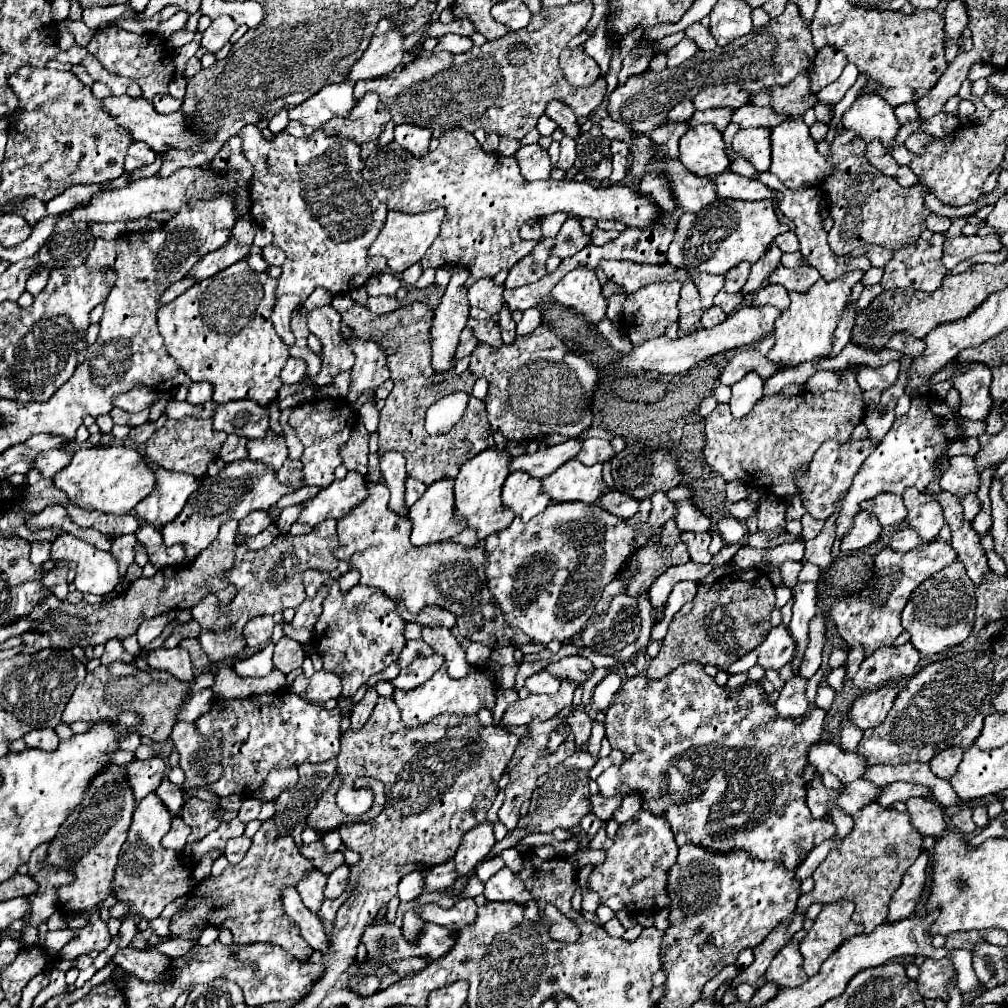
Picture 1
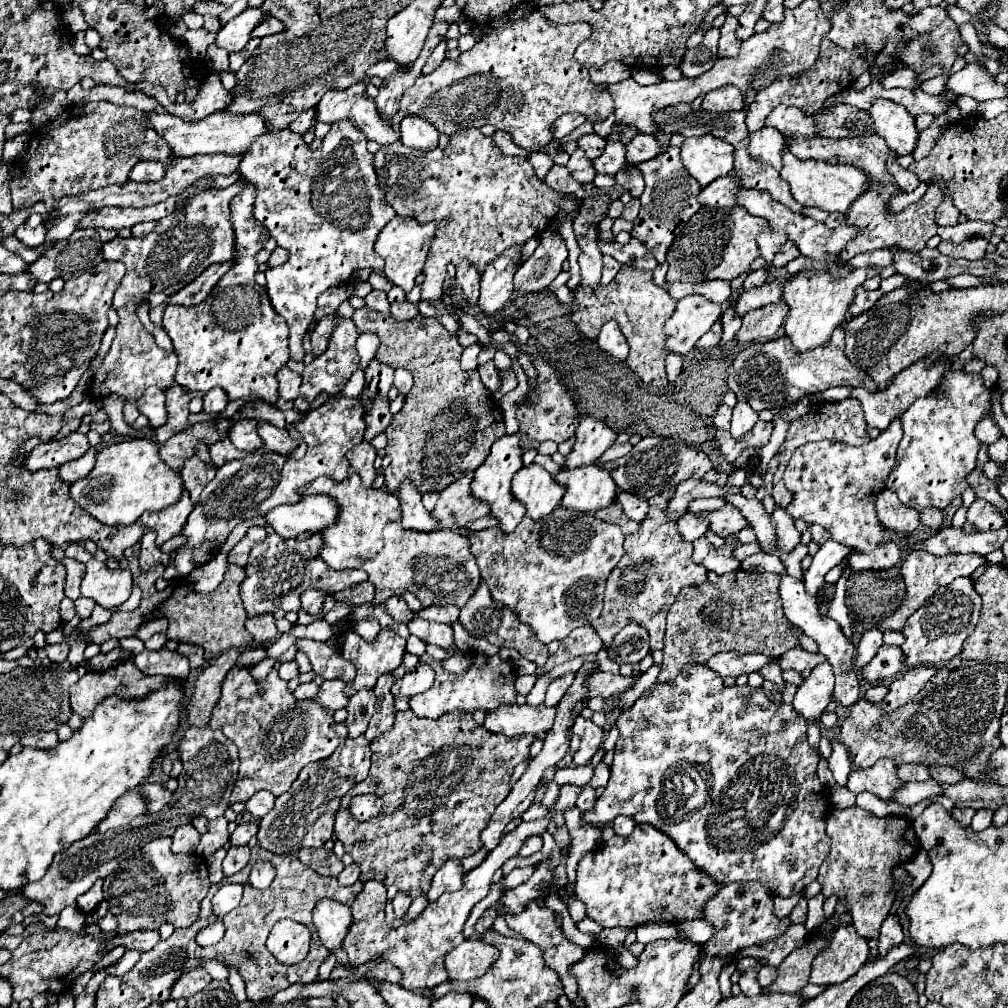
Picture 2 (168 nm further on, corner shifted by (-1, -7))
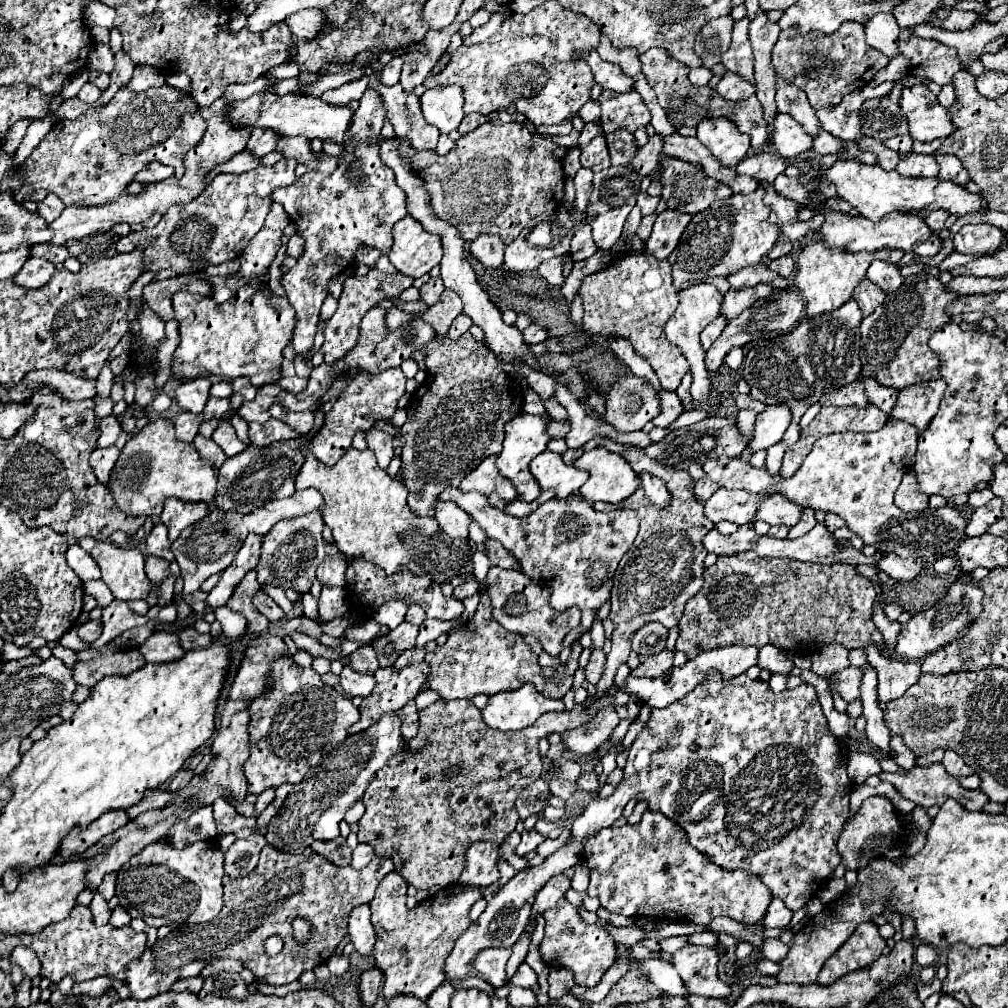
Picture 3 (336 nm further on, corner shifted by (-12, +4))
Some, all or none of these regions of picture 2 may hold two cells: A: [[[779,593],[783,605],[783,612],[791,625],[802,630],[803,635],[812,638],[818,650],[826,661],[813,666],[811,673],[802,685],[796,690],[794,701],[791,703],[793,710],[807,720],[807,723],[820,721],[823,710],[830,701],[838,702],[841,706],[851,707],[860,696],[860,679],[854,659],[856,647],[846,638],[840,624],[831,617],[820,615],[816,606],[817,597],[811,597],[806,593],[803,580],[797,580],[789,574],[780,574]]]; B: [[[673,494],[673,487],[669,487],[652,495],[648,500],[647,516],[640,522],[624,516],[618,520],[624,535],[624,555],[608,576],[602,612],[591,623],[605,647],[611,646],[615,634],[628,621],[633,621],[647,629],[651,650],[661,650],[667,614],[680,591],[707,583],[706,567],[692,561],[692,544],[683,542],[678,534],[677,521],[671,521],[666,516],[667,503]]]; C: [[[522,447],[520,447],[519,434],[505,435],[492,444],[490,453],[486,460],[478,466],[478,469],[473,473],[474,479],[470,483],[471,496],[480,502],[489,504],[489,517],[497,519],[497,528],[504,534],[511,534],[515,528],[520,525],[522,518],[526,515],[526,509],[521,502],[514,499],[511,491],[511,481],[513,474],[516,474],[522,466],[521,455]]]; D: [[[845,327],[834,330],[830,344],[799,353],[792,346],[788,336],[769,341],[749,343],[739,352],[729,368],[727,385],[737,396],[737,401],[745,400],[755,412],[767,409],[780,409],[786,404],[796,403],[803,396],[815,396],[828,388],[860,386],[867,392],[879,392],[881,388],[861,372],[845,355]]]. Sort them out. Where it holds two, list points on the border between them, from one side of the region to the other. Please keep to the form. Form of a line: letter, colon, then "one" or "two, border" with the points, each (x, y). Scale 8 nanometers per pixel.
A: two, border (826, 661), (829, 663), (834, 677), (831, 693), (833, 699)
B: one
C: one
D: one

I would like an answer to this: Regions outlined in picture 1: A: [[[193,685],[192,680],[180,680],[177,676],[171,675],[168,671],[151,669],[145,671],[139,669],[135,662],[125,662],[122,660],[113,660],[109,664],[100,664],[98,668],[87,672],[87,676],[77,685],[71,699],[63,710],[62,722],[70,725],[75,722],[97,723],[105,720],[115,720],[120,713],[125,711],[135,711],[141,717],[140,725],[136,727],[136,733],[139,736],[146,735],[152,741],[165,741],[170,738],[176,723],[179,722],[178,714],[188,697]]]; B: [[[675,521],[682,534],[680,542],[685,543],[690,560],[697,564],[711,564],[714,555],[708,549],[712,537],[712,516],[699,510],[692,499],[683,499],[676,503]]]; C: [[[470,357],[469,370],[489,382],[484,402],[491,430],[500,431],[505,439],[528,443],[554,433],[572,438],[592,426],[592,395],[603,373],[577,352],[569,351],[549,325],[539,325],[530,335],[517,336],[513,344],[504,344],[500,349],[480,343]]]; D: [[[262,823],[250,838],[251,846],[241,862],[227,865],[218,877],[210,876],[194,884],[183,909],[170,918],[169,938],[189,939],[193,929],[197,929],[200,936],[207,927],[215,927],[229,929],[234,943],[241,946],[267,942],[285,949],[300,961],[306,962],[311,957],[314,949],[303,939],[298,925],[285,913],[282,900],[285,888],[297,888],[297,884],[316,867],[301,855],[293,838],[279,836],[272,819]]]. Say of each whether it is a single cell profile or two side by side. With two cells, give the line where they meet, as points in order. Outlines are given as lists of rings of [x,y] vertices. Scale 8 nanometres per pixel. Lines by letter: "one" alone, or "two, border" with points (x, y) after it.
A: one
B: two, border (682, 532), (696, 532), (709, 532)
C: one
D: one

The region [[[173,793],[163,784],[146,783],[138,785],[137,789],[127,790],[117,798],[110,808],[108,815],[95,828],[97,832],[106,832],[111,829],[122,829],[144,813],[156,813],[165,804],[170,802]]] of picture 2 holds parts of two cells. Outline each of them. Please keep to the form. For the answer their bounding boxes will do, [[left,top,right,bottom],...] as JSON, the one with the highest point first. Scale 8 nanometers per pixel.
[[141,783,173,813],[95,785,147,832]]

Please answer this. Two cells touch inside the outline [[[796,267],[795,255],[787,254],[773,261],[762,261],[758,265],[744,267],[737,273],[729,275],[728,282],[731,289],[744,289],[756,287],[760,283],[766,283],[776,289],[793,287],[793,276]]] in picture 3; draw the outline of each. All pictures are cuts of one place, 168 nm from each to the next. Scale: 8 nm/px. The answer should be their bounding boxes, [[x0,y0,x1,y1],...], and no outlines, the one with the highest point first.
[[768,254,796,279],[727,261,793,289]]

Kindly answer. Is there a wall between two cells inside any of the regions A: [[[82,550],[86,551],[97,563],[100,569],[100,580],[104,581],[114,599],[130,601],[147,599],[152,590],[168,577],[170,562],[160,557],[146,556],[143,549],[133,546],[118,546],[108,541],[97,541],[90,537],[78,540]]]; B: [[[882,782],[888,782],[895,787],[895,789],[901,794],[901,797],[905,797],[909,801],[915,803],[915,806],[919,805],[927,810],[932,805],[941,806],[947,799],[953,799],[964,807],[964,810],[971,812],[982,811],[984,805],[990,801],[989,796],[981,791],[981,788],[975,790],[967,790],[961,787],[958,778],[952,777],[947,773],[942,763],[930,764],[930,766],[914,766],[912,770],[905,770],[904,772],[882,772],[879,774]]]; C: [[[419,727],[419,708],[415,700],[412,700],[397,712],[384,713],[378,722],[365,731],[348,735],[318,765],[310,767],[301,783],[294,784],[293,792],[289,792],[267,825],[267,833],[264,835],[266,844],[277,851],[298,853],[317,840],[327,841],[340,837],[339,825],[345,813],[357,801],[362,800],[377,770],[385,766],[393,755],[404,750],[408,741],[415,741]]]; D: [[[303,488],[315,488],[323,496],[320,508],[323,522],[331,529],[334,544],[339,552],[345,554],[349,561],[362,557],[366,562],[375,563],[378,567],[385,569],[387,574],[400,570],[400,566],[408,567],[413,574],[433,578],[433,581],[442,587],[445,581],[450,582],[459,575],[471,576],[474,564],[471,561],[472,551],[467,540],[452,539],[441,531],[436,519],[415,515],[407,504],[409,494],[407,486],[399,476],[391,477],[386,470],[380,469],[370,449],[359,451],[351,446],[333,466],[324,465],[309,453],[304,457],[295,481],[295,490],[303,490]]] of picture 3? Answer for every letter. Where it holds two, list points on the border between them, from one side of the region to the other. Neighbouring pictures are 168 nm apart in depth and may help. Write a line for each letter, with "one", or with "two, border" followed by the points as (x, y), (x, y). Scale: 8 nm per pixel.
A: two, border (146, 556), (144, 562), (145, 573), (156, 585)
B: one
C: two, border (396, 712), (395, 714), (401, 721), (400, 731), (407, 742)
D: one

